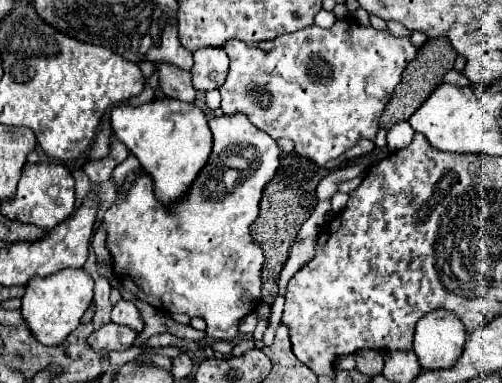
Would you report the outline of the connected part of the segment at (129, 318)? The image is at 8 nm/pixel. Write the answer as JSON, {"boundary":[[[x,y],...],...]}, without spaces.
{"boundary":[[[119,300],[115,306],[113,306],[113,314],[111,314],[111,320],[115,324],[125,324],[129,328],[133,328],[135,332],[143,332],[143,320],[141,320],[141,312],[137,310],[137,306],[133,302],[127,302],[127,300]]]}

